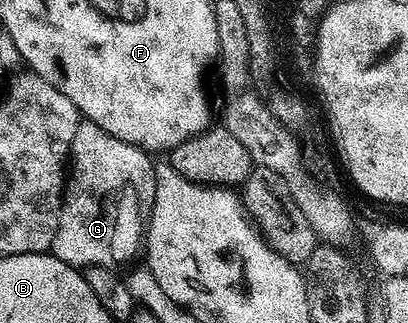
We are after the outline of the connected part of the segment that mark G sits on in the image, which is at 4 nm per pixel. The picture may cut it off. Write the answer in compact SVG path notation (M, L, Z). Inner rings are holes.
M82 120L74 136L70 169L61 201L59 228L55 233L51 253L58 260L69 262L77 268L120 268L123 262L131 263L137 257L132 252L132 236L147 235L147 214L156 191L155 163L155 159L139 146L126 144L125 141L110 136L105 129L99 128L98 124Z

